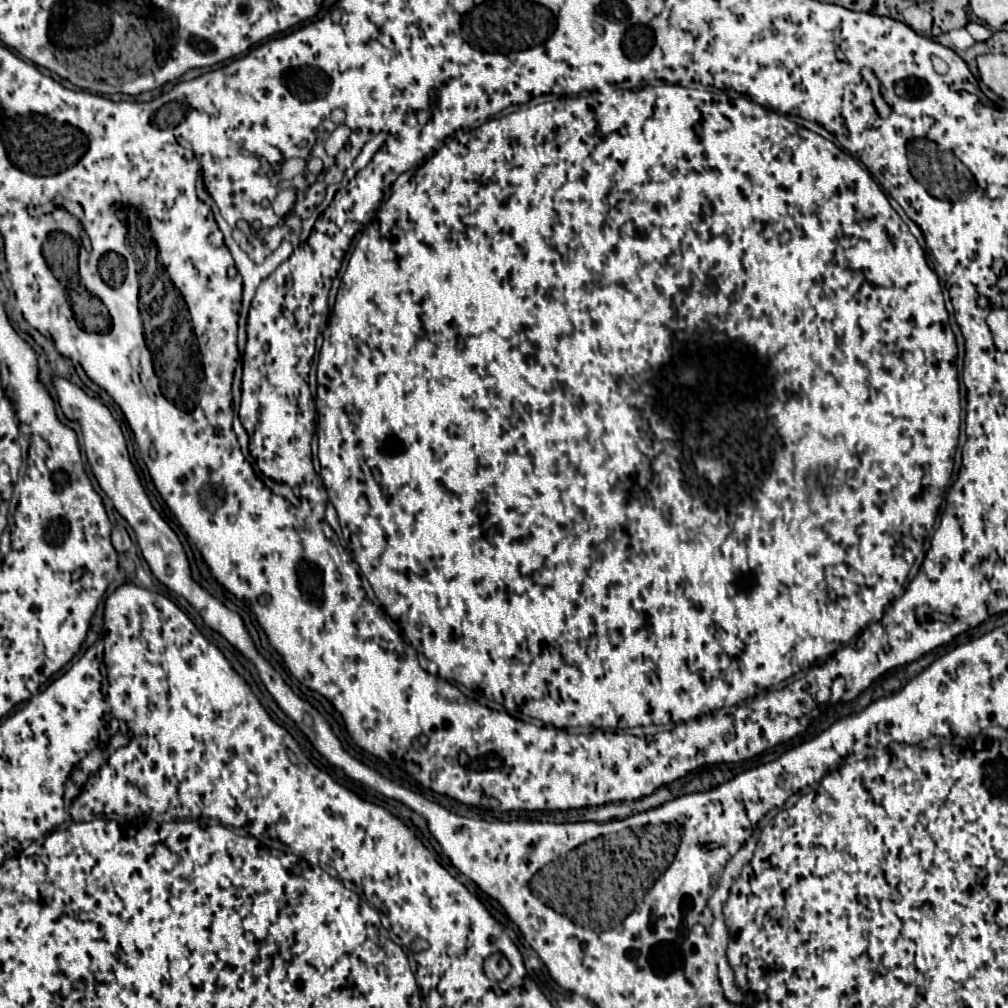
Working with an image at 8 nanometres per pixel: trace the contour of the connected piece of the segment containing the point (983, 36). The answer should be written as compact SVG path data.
M970 22L968 26L966 26L966 30L970 32L970 36L976 40L976 42L984 42L984 40L988 40L992 33L986 26L982 26L982 24L976 24L976 22Z

